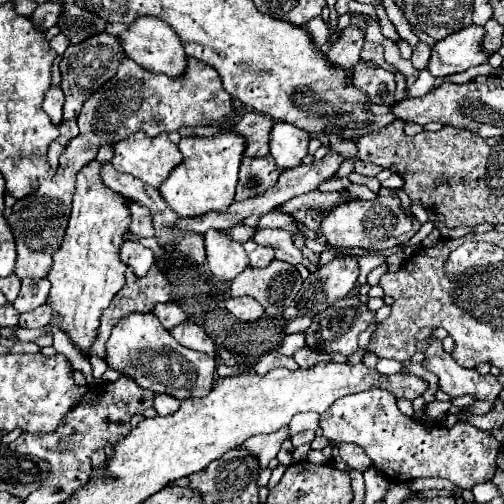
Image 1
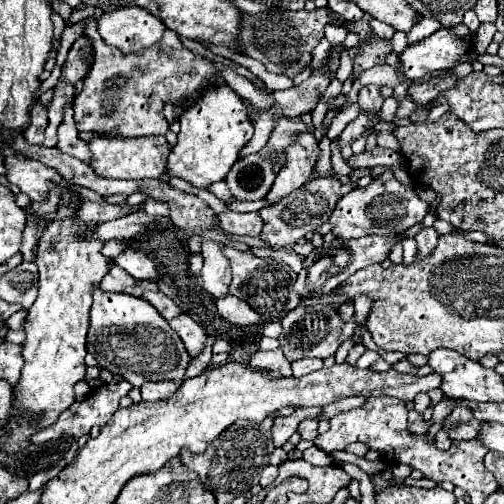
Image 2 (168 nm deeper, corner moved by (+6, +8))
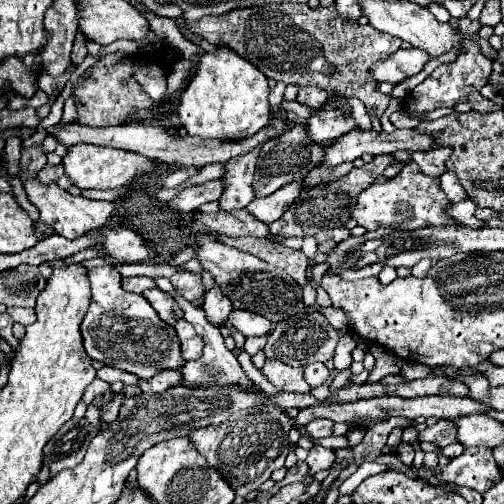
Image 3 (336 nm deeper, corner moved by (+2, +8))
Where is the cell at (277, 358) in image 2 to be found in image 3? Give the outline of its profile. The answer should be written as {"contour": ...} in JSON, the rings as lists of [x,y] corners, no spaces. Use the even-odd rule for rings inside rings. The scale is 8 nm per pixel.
{"contour":[[[266,360],[262,366],[262,374],[278,388],[286,392],[306,392],[310,386],[302,378],[304,368],[292,368],[282,364],[280,360]]]}

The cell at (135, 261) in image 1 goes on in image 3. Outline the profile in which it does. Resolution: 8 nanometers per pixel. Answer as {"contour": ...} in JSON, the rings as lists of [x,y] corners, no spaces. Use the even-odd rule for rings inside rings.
{"contour":[[[158,276],[158,278],[154,278],[154,284],[156,284],[158,290],[170,294],[170,296],[176,300],[176,304],[178,304],[178,306],[182,308],[182,312],[184,312],[184,320],[188,320],[188,322],[194,326],[194,330],[204,338],[204,344],[206,344],[206,346],[204,346],[204,354],[202,354],[198,360],[186,361],[184,368],[180,370],[182,376],[184,376],[184,380],[186,380],[186,384],[192,384],[192,386],[244,386],[244,388],[252,388],[252,382],[246,378],[244,370],[240,368],[240,364],[238,364],[238,360],[236,360],[236,354],[230,352],[230,350],[224,346],[224,338],[222,338],[222,334],[220,334],[220,328],[216,328],[214,324],[208,322],[208,318],[204,316],[204,310],[202,310],[202,308],[196,308],[196,306],[194,306],[192,302],[188,302],[184,296],[176,294],[176,290],[174,290],[174,286],[170,284],[168,278]]]}

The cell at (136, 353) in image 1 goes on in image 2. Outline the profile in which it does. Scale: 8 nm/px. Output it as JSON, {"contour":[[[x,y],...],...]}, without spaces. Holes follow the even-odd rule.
{"contour":[[[94,288],[94,304],[90,308],[88,352],[98,360],[100,368],[126,378],[140,388],[148,380],[182,380],[190,354],[180,336],[144,298],[130,294],[106,294]]]}

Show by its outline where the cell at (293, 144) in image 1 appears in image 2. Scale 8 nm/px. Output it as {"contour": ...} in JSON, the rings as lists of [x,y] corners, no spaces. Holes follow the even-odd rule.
{"contour":[[[300,134],[298,140],[286,150],[286,166],[280,170],[280,174],[276,176],[274,186],[270,188],[270,192],[264,196],[264,200],[268,204],[276,204],[280,202],[286,194],[290,194],[292,190],[300,188],[302,184],[306,184],[316,168],[316,160],[320,156],[320,148],[318,148],[318,140],[314,138],[314,134]]]}

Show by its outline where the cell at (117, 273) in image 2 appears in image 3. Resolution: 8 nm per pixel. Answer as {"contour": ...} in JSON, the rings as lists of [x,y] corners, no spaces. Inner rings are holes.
{"contour":[[[132,276],[132,278],[122,278],[122,288],[142,294],[148,288],[154,288],[154,282],[148,276]]]}

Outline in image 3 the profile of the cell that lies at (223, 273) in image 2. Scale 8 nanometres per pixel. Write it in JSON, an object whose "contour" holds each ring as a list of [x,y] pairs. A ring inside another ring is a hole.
{"contour":[[[214,284],[212,290],[206,292],[204,296],[204,312],[206,312],[206,318],[216,324],[216,326],[222,326],[222,322],[228,318],[230,310],[232,310],[232,302],[228,300],[228,296],[222,294],[220,286]]]}

